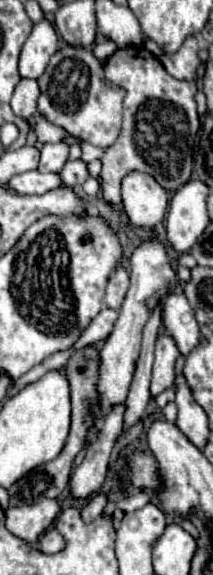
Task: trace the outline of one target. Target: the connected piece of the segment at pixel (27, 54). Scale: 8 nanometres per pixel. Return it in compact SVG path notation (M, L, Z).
M47 19L35 23L31 35L27 37L21 49L21 59L19 59L21 77L31 77L31 79L41 77L55 51L57 51L57 33L53 25Z

